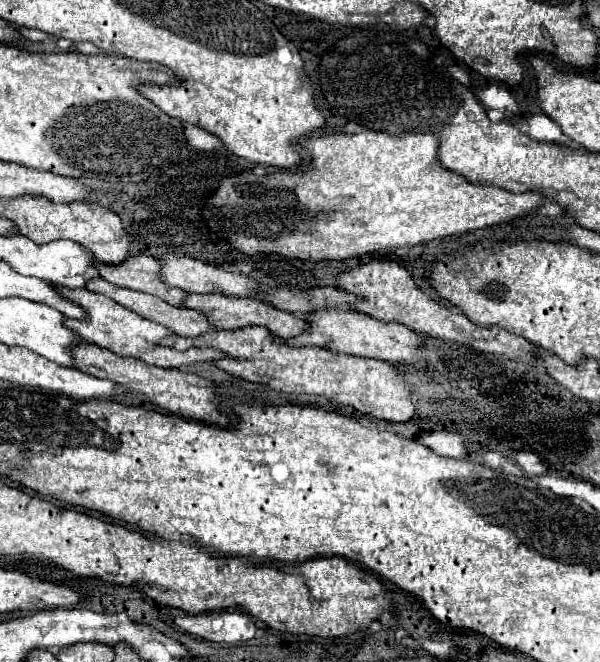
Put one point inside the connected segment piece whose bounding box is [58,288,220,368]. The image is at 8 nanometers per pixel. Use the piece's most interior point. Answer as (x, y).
(109, 325)

